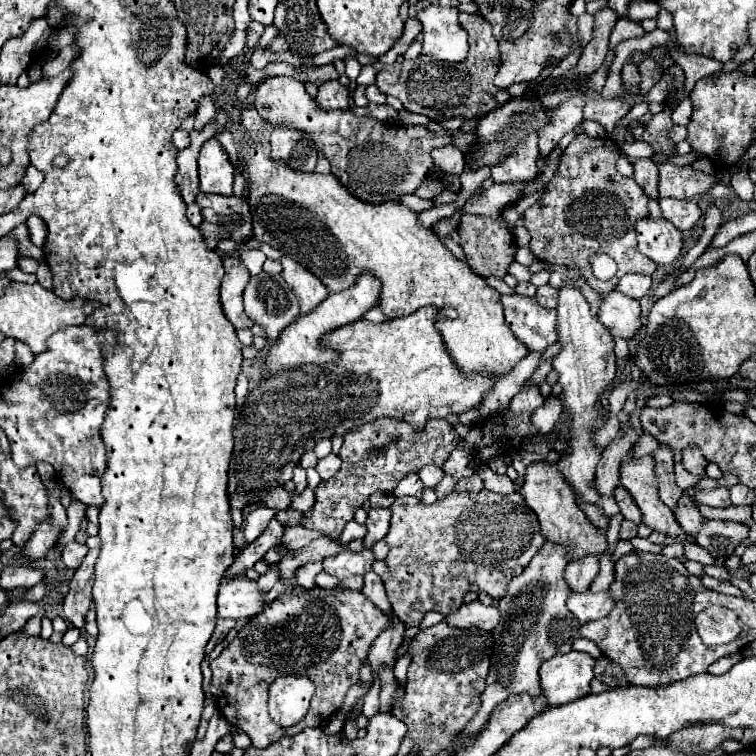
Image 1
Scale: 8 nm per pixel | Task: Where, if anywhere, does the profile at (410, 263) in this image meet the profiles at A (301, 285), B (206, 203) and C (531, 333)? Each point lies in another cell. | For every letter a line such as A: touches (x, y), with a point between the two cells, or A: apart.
A: touches (309, 271)
B: touches (250, 214)
C: touches (509, 327)

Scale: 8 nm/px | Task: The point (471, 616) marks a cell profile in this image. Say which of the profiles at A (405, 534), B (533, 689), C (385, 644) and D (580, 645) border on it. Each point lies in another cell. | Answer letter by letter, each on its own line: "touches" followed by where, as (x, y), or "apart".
A: touches (455, 610)
B: touches (499, 618)
C: apart
D: apart

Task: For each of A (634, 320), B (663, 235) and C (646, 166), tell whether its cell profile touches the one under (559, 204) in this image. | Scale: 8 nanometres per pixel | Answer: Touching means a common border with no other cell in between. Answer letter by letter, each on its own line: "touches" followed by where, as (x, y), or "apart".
A: touches (608, 291)
B: touches (637, 244)
C: touches (640, 187)

